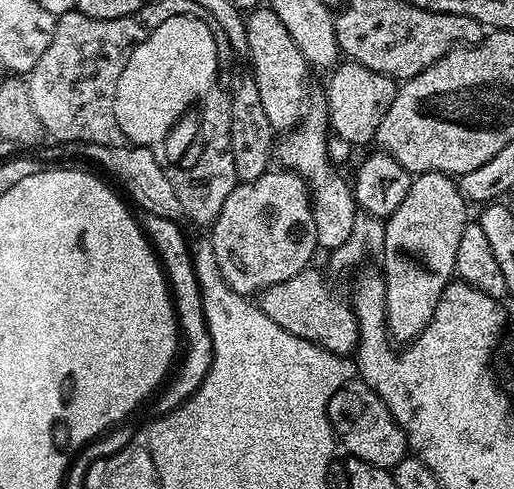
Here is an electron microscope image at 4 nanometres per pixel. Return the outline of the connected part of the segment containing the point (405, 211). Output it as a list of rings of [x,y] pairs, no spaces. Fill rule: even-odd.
[[[430,171],[412,178],[405,201],[386,220],[381,274],[385,285],[387,333],[396,344],[411,343],[423,332],[437,309],[437,301],[441,301],[441,293],[452,282],[457,245],[469,221],[467,207],[468,200],[463,198],[452,176]]]

